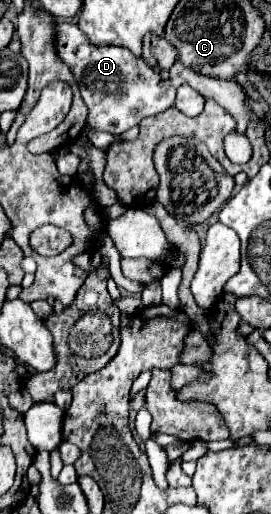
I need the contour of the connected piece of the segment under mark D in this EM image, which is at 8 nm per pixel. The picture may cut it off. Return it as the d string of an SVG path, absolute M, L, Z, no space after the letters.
M55 22L53 32L55 32L57 58L61 58L71 68L71 74L73 74L75 82L79 84L81 98L89 108L87 124L93 130L111 132L111 134L119 136L125 130L139 124L143 118L155 116L155 114L159 114L159 112L163 112L163 110L167 110L167 108L171 108L175 104L175 88L169 84L169 80L163 80L159 74L155 74L153 68L149 68L143 62L143 58L135 58L129 50L125 50L121 46L95 46L95 44L91 44L87 40L87 36L75 24Z

